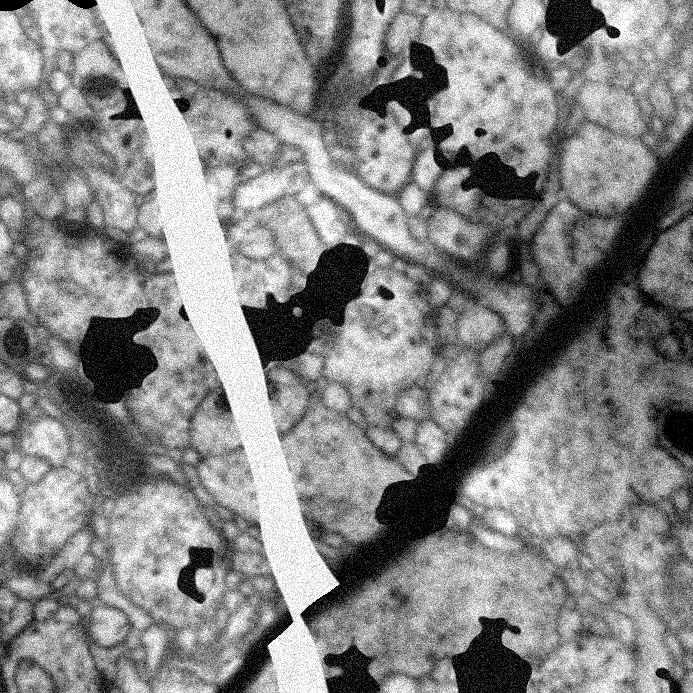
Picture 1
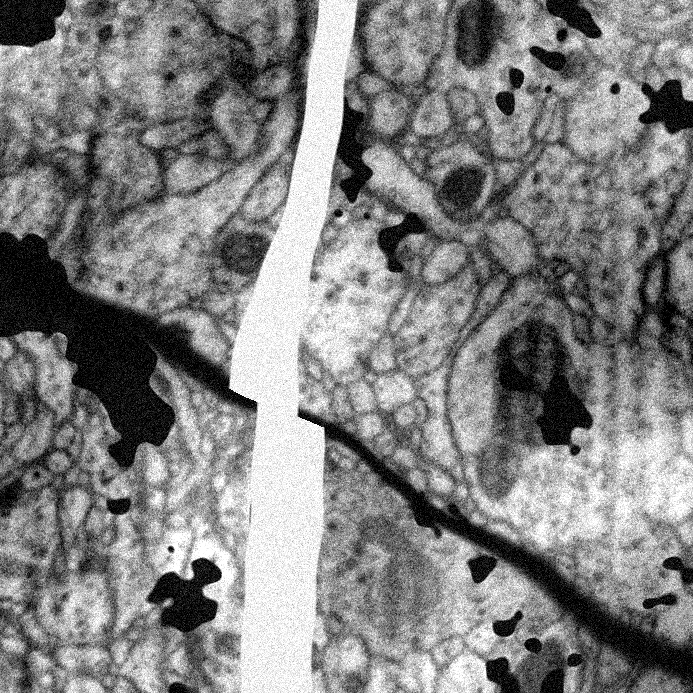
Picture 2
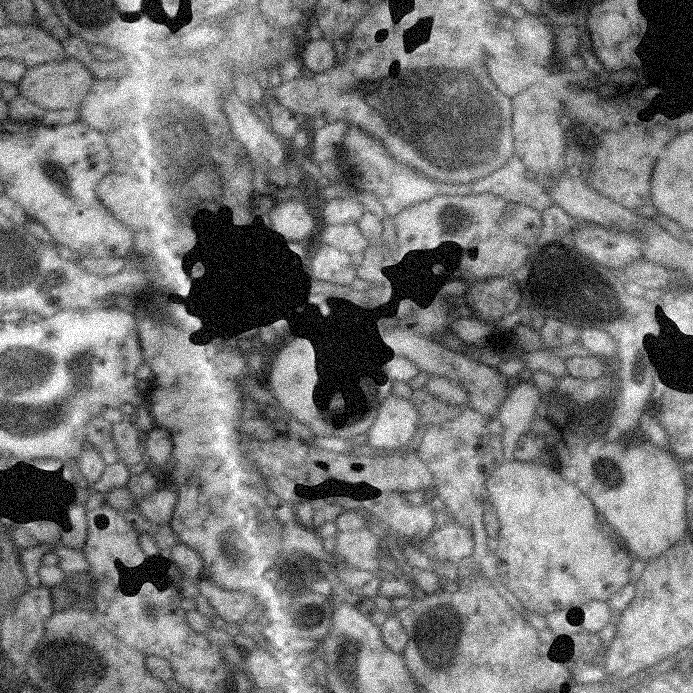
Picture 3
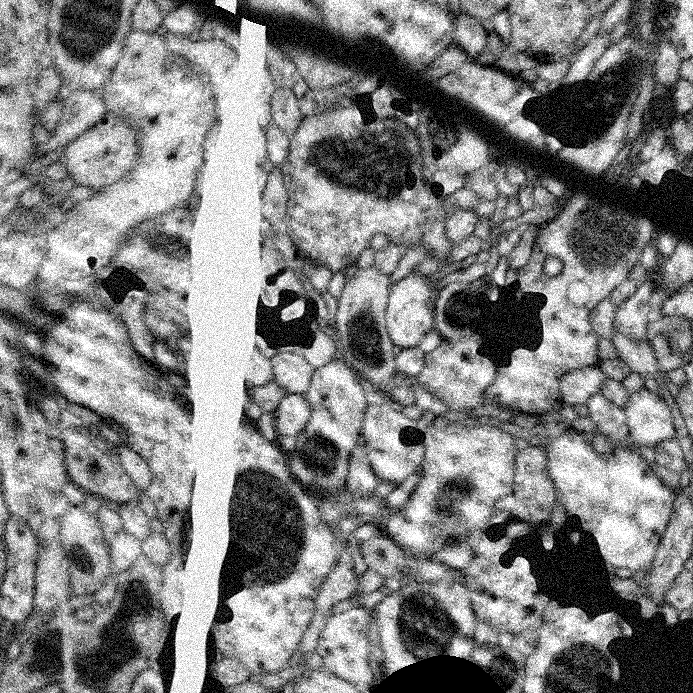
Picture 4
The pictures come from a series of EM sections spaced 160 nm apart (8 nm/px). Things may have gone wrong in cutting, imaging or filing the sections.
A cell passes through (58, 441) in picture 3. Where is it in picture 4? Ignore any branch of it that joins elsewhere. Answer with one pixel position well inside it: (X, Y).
(619, 510)

